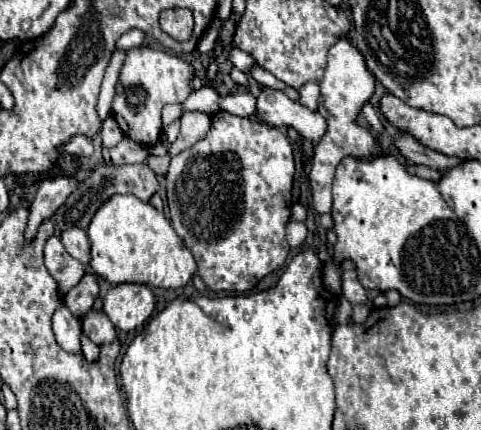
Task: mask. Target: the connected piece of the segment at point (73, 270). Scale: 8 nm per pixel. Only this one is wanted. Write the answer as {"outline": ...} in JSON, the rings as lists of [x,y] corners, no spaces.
{"outline":[[[51,236],[45,244],[45,266],[57,280],[61,296],[65,296],[85,274],[85,266],[65,252],[57,236]]]}

